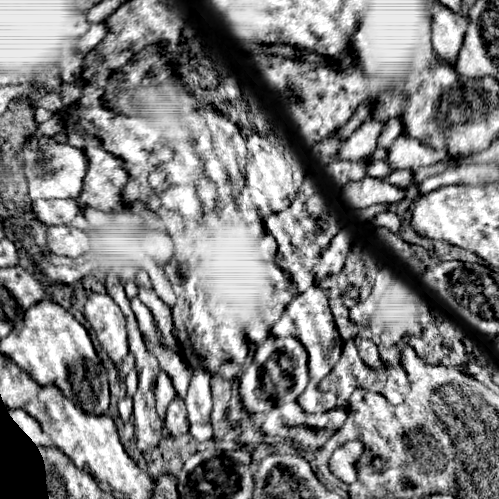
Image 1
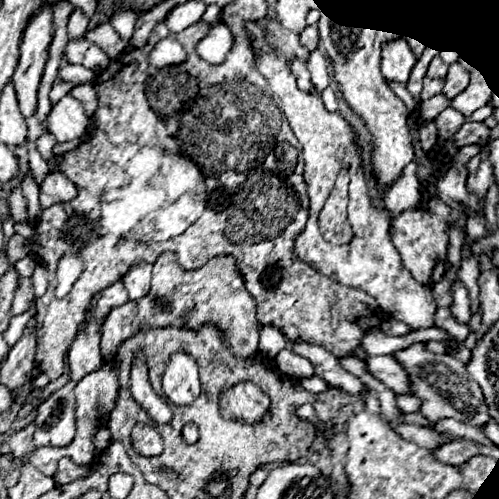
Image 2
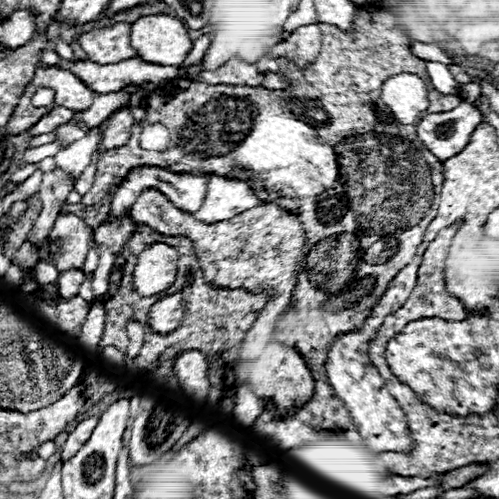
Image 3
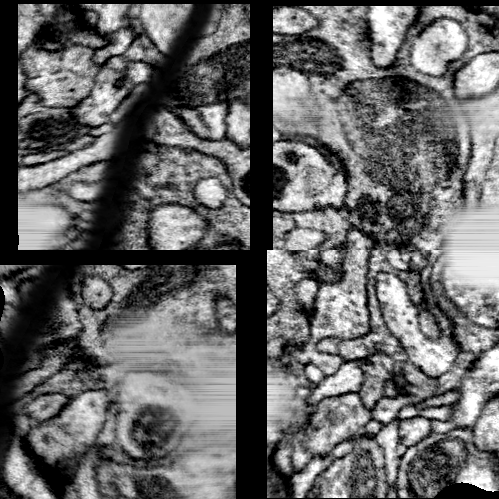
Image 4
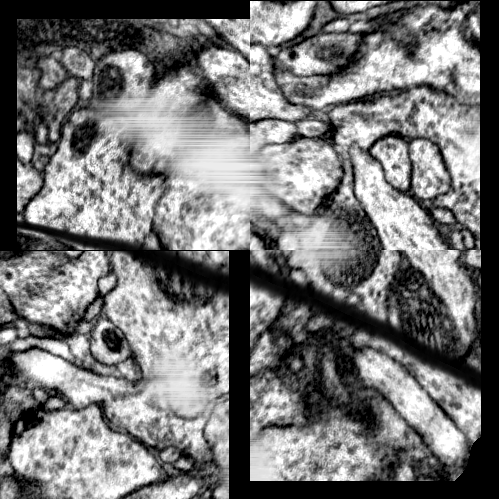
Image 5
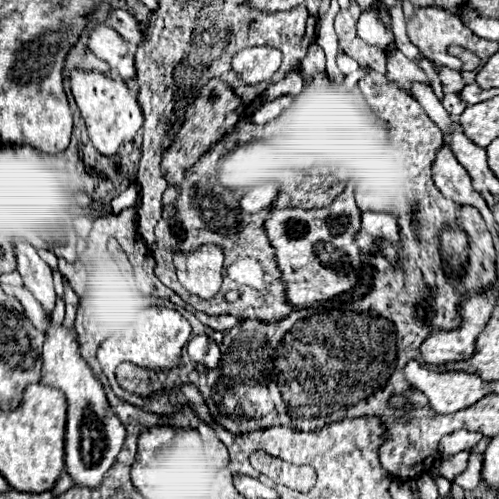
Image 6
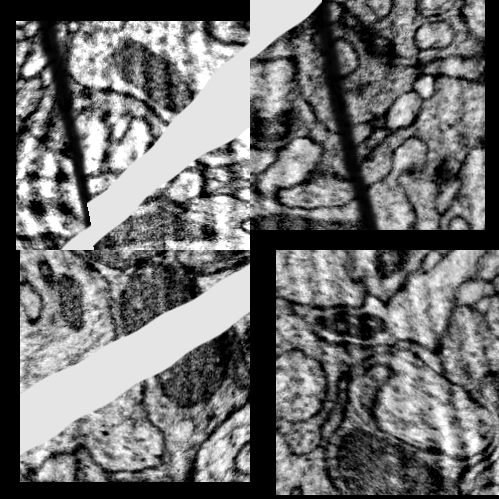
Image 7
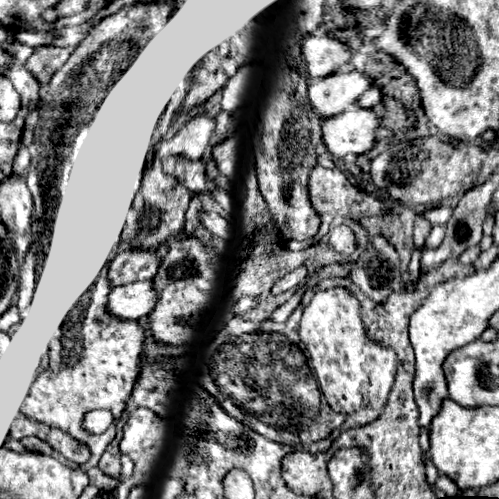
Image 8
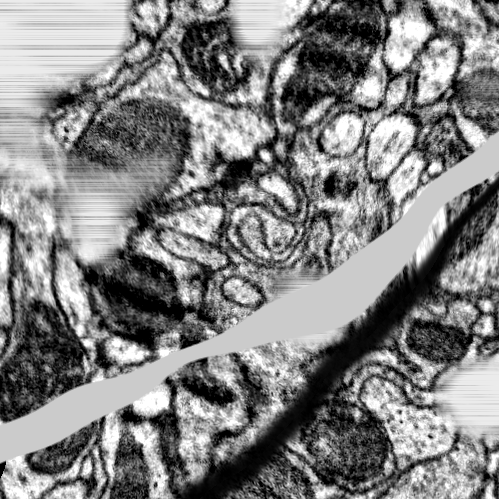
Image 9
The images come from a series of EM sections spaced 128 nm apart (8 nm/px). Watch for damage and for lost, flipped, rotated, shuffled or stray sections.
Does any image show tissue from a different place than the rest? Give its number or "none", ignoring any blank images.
5

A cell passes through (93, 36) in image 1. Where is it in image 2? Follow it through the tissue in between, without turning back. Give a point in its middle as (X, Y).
(179, 17)

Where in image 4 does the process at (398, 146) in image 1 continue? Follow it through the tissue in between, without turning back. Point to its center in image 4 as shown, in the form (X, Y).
(335, 419)

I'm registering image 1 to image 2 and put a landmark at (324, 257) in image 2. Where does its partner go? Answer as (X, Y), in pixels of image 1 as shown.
(318, 117)

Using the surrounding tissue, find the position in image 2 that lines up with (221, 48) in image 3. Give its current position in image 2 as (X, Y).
(18, 185)

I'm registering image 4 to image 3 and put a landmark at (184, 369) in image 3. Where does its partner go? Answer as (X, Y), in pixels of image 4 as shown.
(184, 290)

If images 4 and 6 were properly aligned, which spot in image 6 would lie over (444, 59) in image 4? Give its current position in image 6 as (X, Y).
(398, 412)

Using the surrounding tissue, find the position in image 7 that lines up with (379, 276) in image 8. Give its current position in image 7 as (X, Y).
(490, 383)

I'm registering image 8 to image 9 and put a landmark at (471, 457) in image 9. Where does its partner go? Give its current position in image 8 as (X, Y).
(401, 416)

